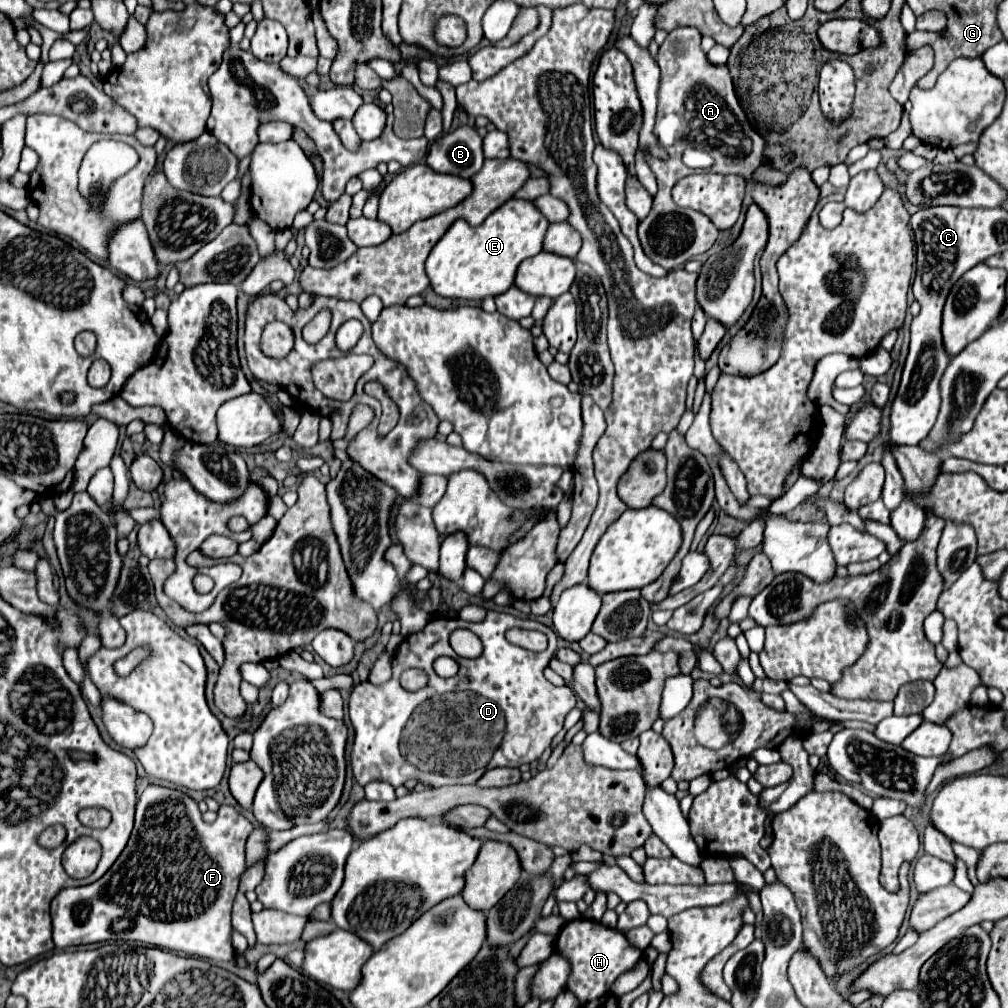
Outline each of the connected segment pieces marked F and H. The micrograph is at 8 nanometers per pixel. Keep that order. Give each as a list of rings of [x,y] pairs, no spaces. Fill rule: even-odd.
[[[149,785],[137,801],[135,829],[115,865],[99,881],[85,887],[61,889],[61,893],[53,897],[51,917],[57,949],[101,941],[139,941],[185,955],[199,955],[203,959],[231,961],[235,957],[231,945],[233,900],[245,871],[245,841],[253,829],[253,823],[226,804],[220,806],[215,823],[205,823],[191,797],[173,789]],[[147,899],[151,899],[151,909],[143,903]]]
[[[575,919],[565,923],[559,933],[559,941],[555,945],[555,953],[571,961],[573,971],[571,971],[567,989],[579,997],[581,1005],[609,993],[613,981],[621,973],[633,969],[643,955],[643,951],[631,945],[623,933],[619,933],[617,929],[603,927],[599,921],[593,921],[593,919]]]

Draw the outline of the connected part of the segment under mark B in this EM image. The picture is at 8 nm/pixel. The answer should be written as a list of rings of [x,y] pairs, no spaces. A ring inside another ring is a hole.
[[[473,125],[441,135],[427,153],[427,165],[435,173],[457,175],[463,179],[473,177],[481,169],[483,161],[481,137],[475,133]]]

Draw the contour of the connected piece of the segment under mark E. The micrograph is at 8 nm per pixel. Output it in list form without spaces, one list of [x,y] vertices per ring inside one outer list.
[[[509,199],[479,227],[469,227],[463,219],[459,219],[431,249],[425,261],[425,273],[431,281],[431,289],[439,297],[463,301],[483,301],[485,297],[505,293],[513,285],[519,263],[543,249],[547,227],[549,221],[539,215],[539,209],[535,209],[531,201],[519,199]]]

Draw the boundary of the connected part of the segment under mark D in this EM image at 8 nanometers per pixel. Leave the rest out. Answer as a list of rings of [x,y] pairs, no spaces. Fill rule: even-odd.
[[[487,611],[485,621],[481,623],[467,623],[457,617],[439,617],[427,623],[423,633],[415,633],[407,637],[393,659],[393,677],[383,685],[359,683],[351,691],[349,699],[349,717],[355,727],[355,743],[353,743],[353,775],[359,785],[367,785],[371,781],[387,781],[393,787],[403,785],[409,777],[417,779],[427,787],[443,787],[443,785],[463,785],[475,783],[485,771],[493,767],[519,767],[523,763],[533,763],[543,755],[543,751],[551,745],[553,737],[563,729],[565,715],[575,707],[575,693],[569,687],[555,687],[543,677],[543,669],[555,657],[557,651],[557,635],[543,623],[531,619],[519,619],[499,611]],[[511,627],[519,629],[533,629],[543,631],[549,639],[549,645],[541,653],[533,653],[521,647],[511,645],[505,639],[505,631]],[[455,629],[469,629],[483,641],[483,655],[477,659],[463,659],[459,657],[451,645],[449,635]],[[437,657],[453,657],[459,663],[459,673],[451,679],[443,679],[435,673],[433,661]],[[405,669],[425,669],[429,673],[429,685],[421,691],[409,693],[399,685],[399,675]],[[513,737],[525,737],[525,753],[511,761],[503,753],[503,741]]]

